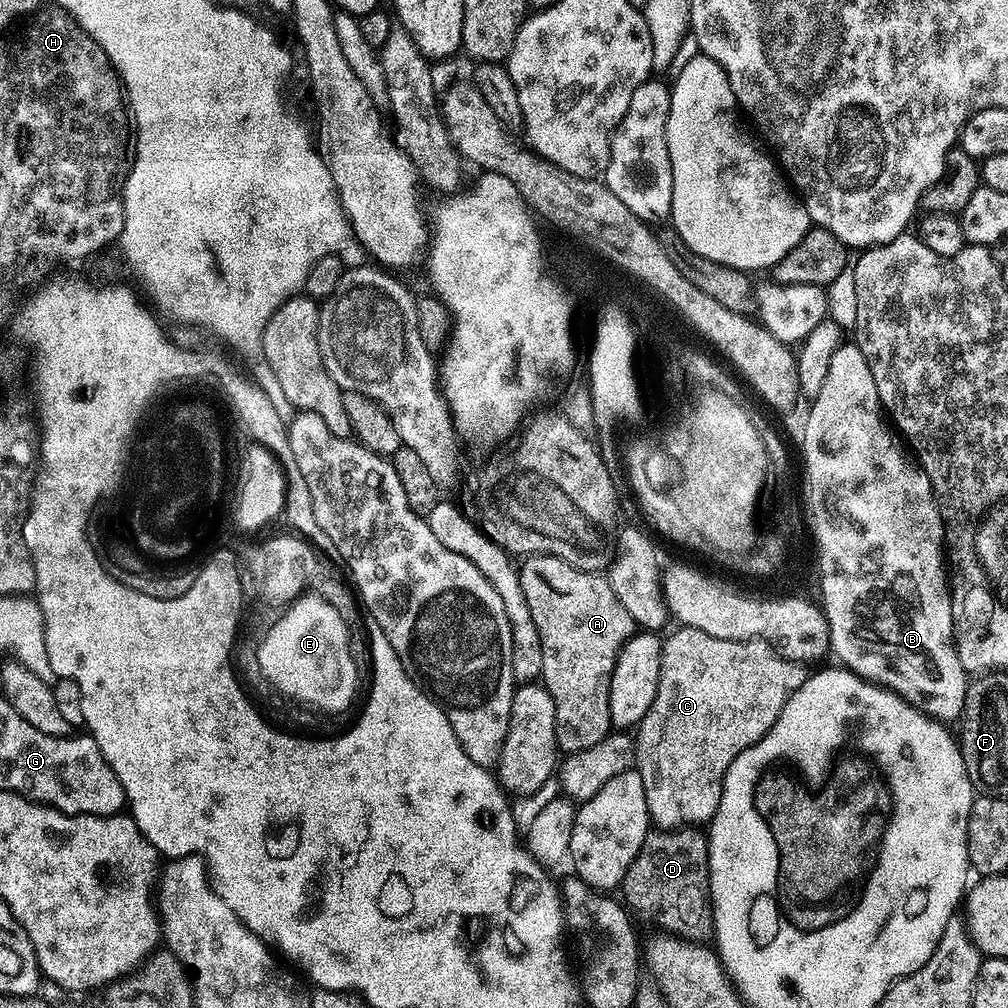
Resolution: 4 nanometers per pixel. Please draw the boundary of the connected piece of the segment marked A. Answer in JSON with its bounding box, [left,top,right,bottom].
[518,554,638,754]

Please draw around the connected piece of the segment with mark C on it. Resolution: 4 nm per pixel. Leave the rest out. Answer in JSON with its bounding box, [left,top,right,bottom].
[634,628,810,830]

